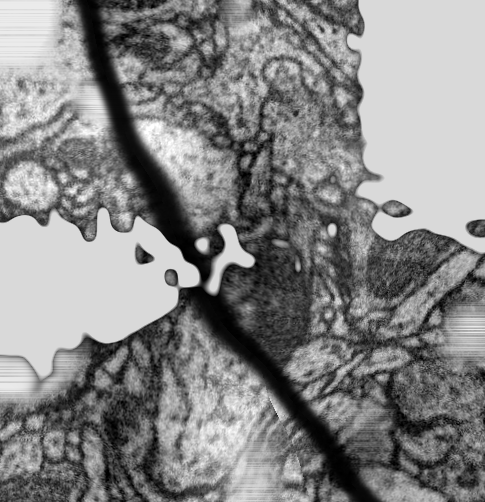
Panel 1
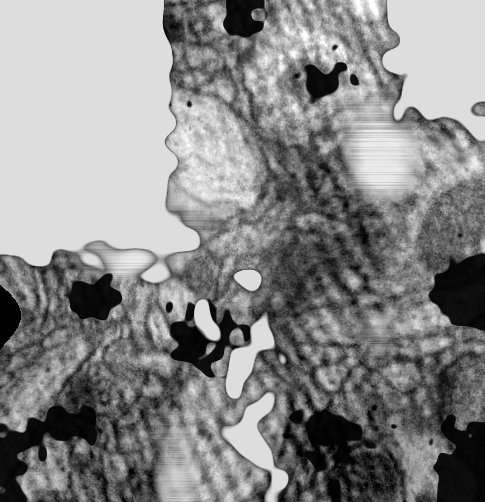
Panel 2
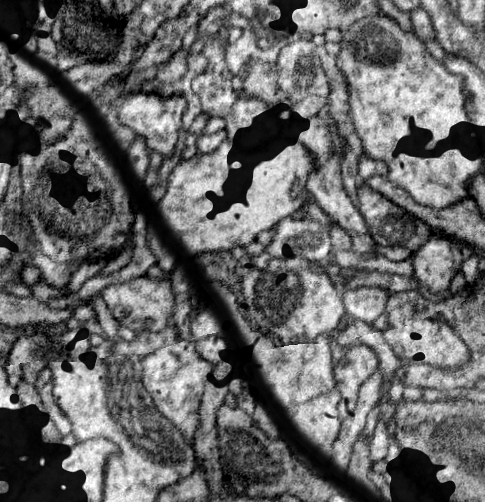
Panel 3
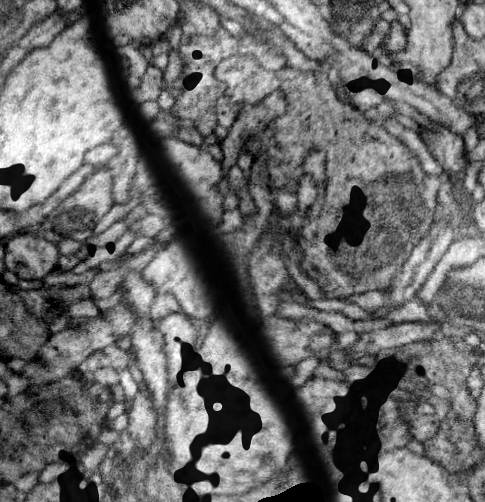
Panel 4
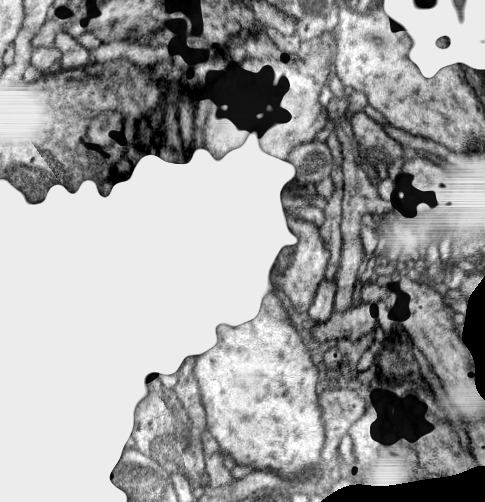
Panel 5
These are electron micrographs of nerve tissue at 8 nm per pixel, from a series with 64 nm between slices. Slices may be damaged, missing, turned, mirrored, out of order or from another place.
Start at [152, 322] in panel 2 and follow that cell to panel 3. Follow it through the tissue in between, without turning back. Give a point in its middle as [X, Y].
[356, 366]

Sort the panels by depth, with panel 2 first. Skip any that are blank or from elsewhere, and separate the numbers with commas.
2, 5, 1, 4, 3

